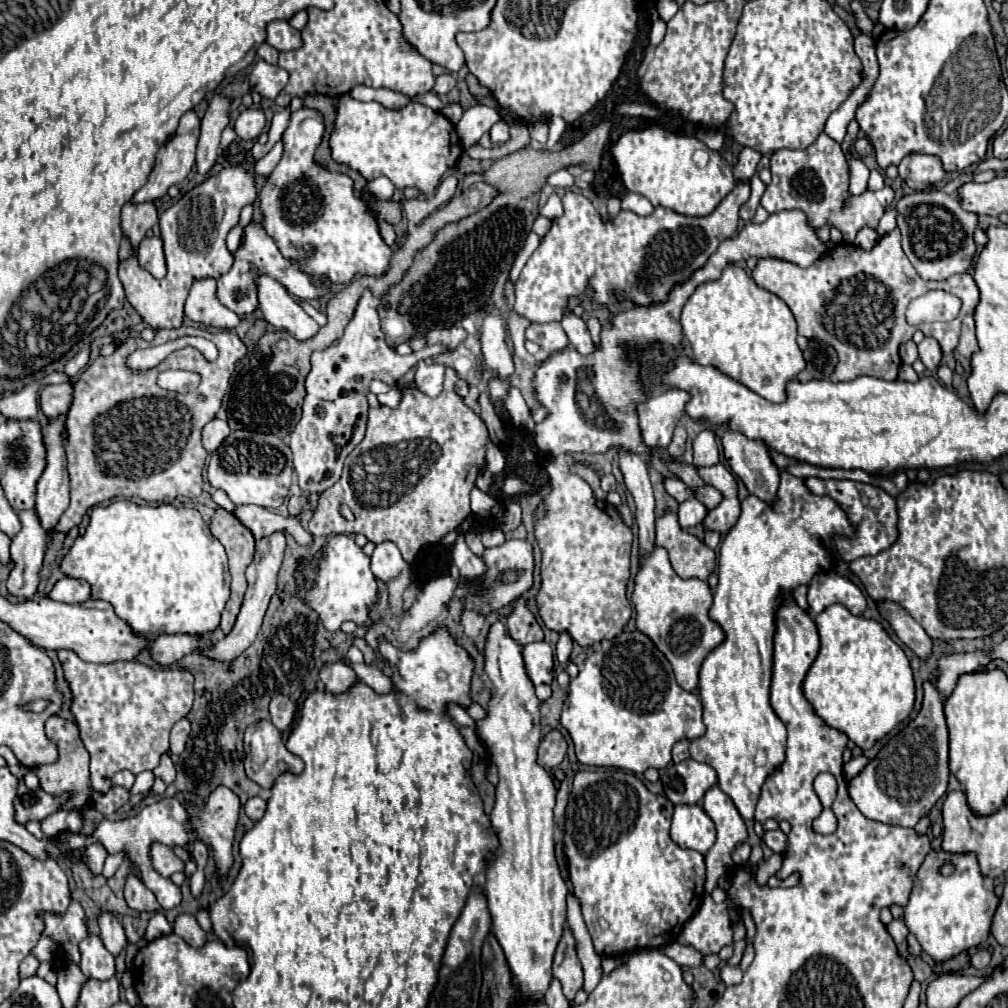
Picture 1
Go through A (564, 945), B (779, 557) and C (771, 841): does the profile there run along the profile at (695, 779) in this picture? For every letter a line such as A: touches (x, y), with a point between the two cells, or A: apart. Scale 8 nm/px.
A: apart
B: touches (706, 764)
C: apart

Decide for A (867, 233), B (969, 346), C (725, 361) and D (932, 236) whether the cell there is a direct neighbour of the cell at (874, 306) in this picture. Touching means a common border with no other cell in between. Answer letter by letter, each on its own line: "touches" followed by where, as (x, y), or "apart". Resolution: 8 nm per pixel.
A: touches (865, 248)
B: touches (960, 329)
C: touches (779, 297)
D: touches (914, 267)

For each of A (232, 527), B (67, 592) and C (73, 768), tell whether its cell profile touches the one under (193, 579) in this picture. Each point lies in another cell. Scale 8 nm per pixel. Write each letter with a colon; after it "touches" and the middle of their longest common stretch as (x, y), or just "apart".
A: touches (228, 569)
B: touches (82, 580)
C: apart

